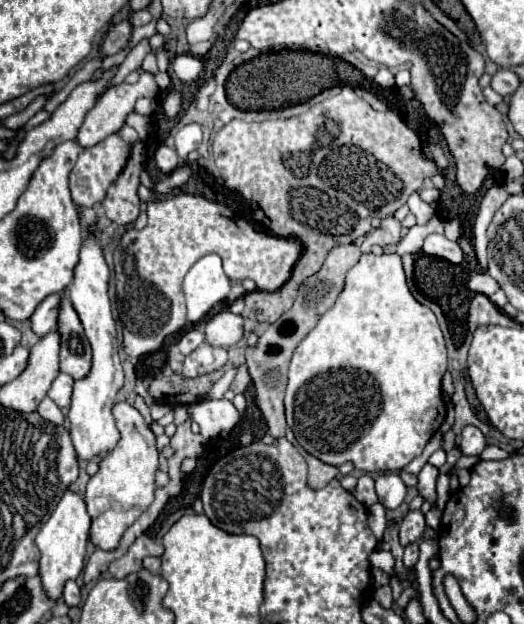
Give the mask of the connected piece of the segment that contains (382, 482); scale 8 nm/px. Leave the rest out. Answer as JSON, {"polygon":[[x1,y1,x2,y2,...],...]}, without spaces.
{"polygon":[[381,474,381,476,375,480,375,490,377,490,379,502,381,502,387,510,395,510,395,508,399,508,401,502,405,500,407,486,405,486,403,480,399,478,399,474]]}

